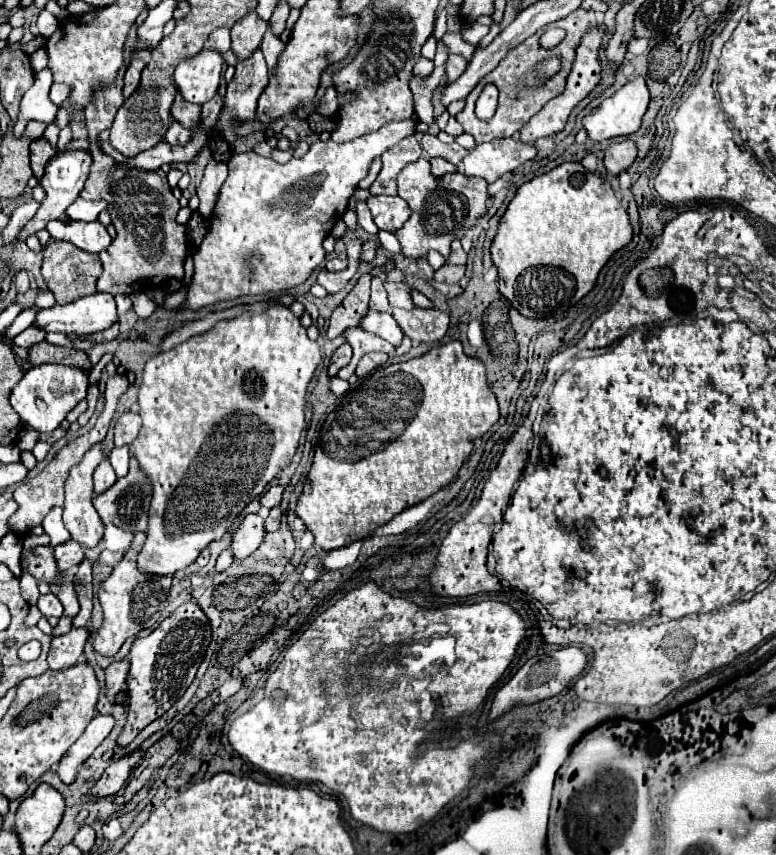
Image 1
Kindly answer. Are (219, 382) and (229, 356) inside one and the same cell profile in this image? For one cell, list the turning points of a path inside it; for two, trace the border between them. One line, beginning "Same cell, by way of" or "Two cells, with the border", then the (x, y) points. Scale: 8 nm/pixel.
Same cell, by way of (219, 368), (217, 356)

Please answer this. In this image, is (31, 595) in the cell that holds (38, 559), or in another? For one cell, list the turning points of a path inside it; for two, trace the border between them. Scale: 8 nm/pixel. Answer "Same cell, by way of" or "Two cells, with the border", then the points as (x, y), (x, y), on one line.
Two cells, with the border (24, 569), (28, 570), (34, 577), (36, 577), (36, 579), (39, 580)

